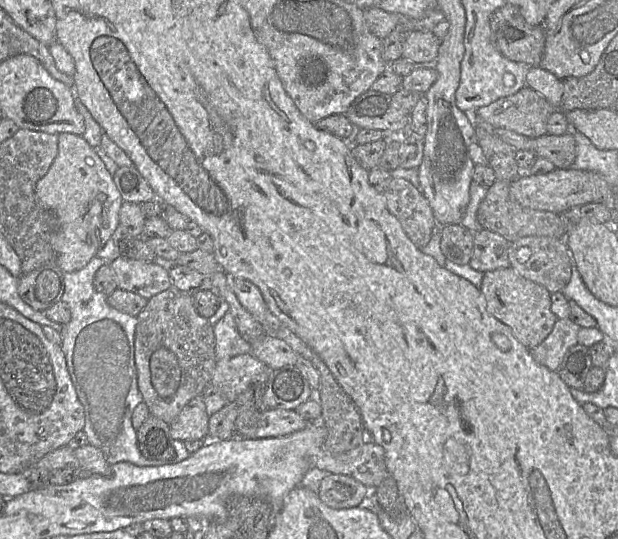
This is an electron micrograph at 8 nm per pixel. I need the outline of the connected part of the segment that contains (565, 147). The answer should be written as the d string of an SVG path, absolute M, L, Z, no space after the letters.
M572 132L531 138L528 150L533 151L537 157L549 160L558 169L569 168L576 158L576 142Z

